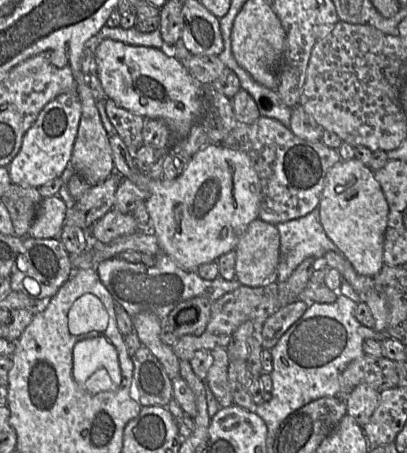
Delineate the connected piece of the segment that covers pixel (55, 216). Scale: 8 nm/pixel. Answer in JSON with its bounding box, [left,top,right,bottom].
[27,196,67,239]

